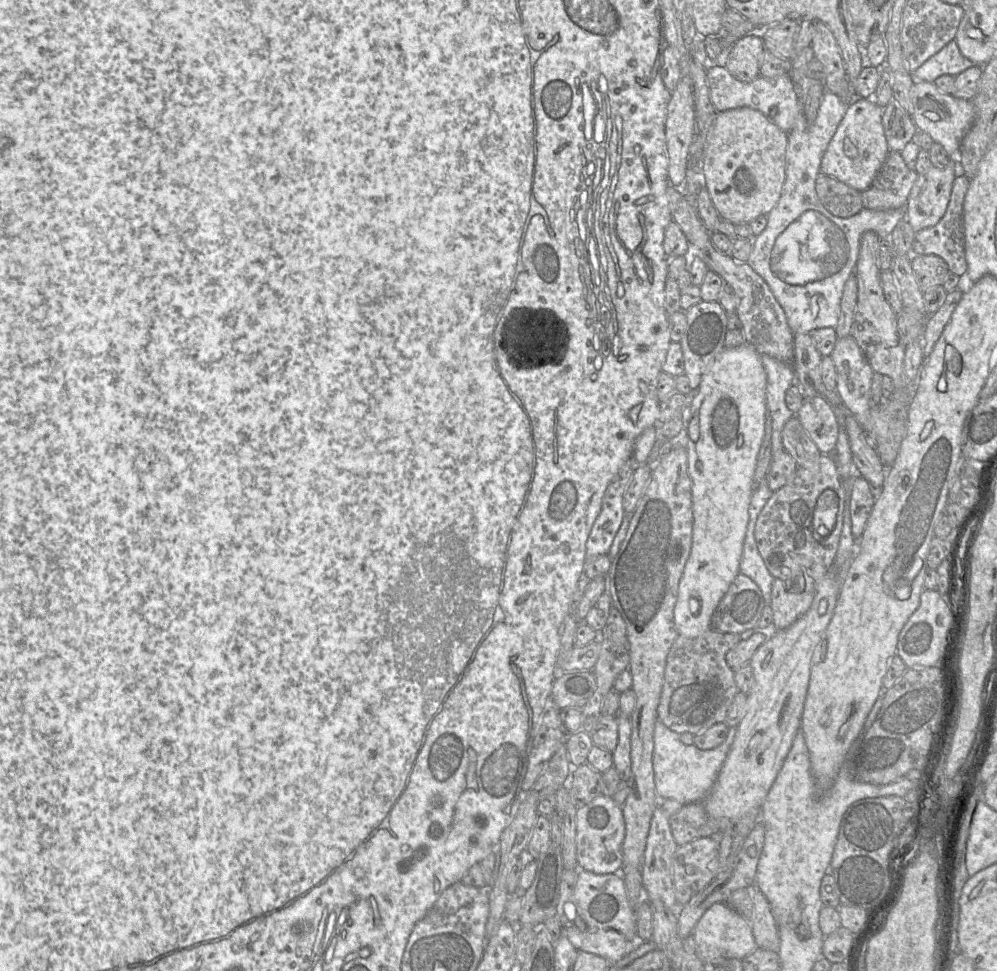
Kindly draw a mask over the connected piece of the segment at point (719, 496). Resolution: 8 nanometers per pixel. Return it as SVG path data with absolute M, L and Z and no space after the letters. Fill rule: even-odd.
M745 343L718 354L692 395L686 447L692 494L692 547L674 607L676 630L687 638L696 638L711 629L716 607L739 574L757 456L765 435L766 383L761 356Z

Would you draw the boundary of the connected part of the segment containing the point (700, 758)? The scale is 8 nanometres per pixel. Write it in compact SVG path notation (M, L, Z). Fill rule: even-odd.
M658 719L654 727L653 770L655 788L659 800L674 799L682 804L687 804L702 801L706 798L717 780L719 772L734 741L736 731L737 727L729 727L728 735L721 745L710 750L701 750L695 744L684 744L680 740L679 733L672 731Z

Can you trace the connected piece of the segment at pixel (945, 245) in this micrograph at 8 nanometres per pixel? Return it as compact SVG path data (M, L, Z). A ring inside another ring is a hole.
M966 175L954 179L944 216L936 225L916 232L912 246L913 255L937 255L946 262L949 271L958 276L963 275L967 271L964 248L963 203L969 184L970 179Z

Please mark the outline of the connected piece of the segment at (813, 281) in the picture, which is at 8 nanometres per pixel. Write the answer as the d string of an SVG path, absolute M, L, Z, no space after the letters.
M825 91L817 117L812 124L806 122L803 113L798 115L795 126L787 134L786 177L780 198L767 214L766 228L752 239L752 251L746 262L769 286L784 310L793 334L809 333L820 328L836 328L843 288L848 278L854 275L861 236L867 231L873 231L878 236L889 235L898 222L905 218L905 208L871 210L865 207L851 217L840 218L832 215L821 204L815 190L821 159L845 115L847 106L846 101L834 93Z

